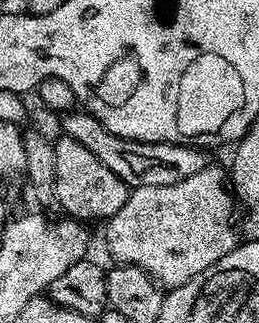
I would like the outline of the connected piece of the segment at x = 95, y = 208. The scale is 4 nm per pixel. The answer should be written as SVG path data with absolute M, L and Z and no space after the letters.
M64 136L58 137L53 142L55 148L55 192L53 197L56 205L61 205L64 212L70 219L76 219L82 224L89 222L101 222L111 219L123 204L127 204L129 199L130 186L107 164L103 164L94 155L89 152L79 140L73 140Z

